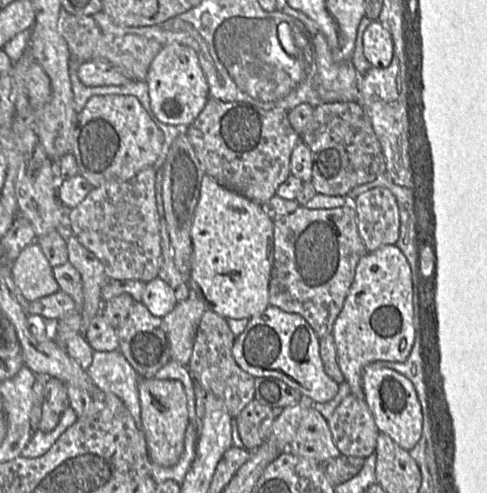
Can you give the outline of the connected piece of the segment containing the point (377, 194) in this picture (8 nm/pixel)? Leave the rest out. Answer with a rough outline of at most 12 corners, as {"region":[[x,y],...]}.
{"region":[[385,187],[354,204],[368,252],[396,244],[400,214]]}

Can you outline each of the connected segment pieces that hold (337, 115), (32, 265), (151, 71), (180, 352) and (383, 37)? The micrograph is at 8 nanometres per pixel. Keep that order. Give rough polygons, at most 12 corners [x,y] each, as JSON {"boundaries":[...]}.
{"boundaries":[[[356,102],[319,103],[301,141],[317,194],[346,196],[385,173]],[[36,242],[12,263],[27,302],[60,290]],[[161,47],[145,82],[151,110],[186,128],[210,98],[195,51]],[[191,296],[162,318],[171,359],[188,366],[205,311]],[[371,20],[363,35],[363,53],[373,68],[392,61],[391,34]]]}

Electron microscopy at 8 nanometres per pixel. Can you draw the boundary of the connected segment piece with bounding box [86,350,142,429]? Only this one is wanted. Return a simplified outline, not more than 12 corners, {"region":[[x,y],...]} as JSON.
{"region":[[120,351],[94,352],[94,385],[118,396],[142,429],[140,377]]}

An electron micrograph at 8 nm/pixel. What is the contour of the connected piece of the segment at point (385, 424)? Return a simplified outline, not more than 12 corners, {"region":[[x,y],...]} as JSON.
{"region":[[374,362],[362,390],[380,433],[406,451],[423,430],[411,381]]}

